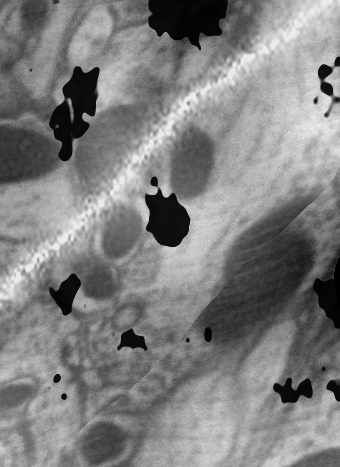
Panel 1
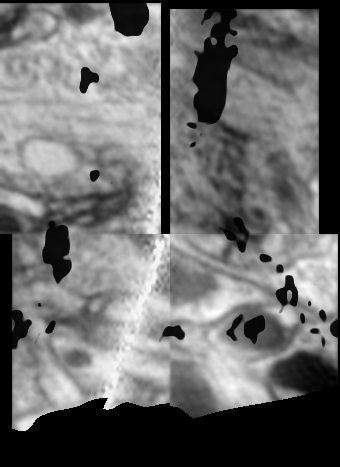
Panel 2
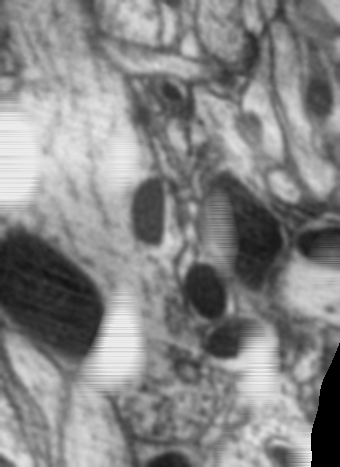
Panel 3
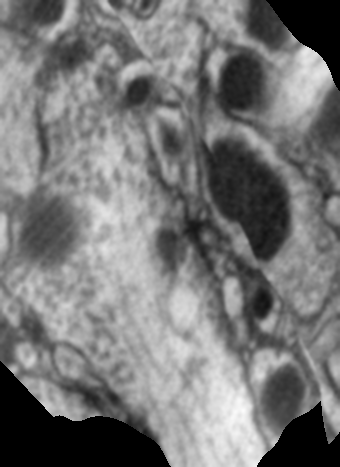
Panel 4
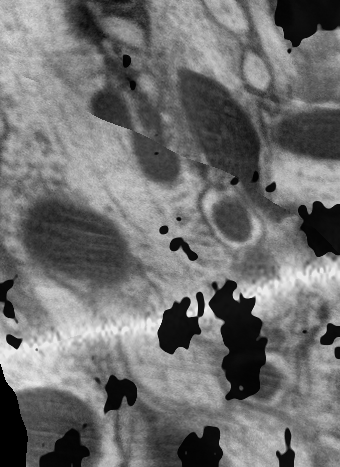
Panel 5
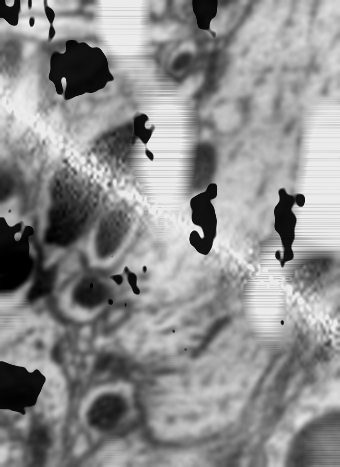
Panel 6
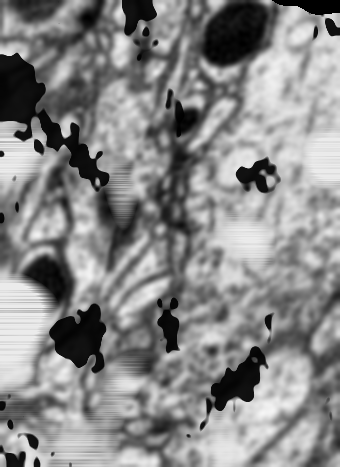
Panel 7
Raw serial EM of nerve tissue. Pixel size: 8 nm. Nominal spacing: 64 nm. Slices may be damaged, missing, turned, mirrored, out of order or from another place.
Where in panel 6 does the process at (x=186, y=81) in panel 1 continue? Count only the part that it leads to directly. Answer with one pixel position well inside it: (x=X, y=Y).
(x=186, y=88)

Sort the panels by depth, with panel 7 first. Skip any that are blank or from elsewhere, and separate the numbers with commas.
7, 2, 4, 6, 5, 1, 3

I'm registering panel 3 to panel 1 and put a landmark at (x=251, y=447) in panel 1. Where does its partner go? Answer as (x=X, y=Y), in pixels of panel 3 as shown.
(x=45, y=444)

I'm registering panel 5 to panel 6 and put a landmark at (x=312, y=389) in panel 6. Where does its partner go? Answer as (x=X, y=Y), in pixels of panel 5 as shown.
(x=66, y=364)

